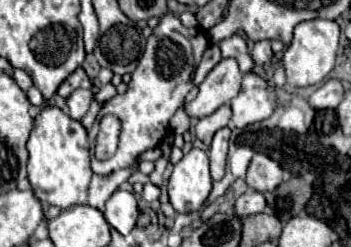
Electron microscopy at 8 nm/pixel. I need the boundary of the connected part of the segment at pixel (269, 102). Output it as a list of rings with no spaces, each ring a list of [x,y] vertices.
[[[249,72],[243,76],[241,92],[231,100],[231,124],[245,128],[271,116],[275,108],[275,88],[261,76]]]

